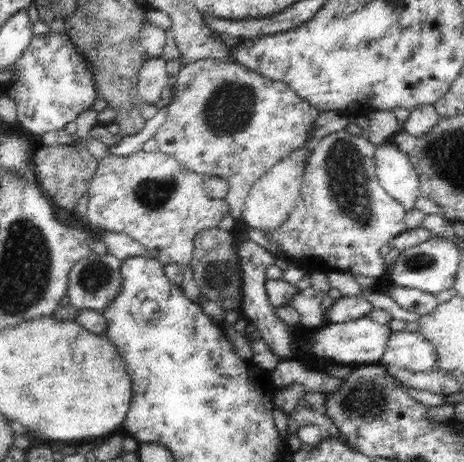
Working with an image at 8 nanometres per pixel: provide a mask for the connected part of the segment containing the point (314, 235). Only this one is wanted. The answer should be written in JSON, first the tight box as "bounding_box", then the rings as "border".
{"bounding_box":[266,130,408,280],"border":[[[346,130],[325,134],[325,138],[321,138],[313,150],[308,151],[309,162],[293,212],[277,231],[266,233],[267,239],[278,246],[282,256],[308,273],[343,271],[378,280],[388,272],[381,248],[408,228],[404,221],[404,206],[391,198],[379,183],[375,151],[376,147],[364,134],[352,136]]]}

